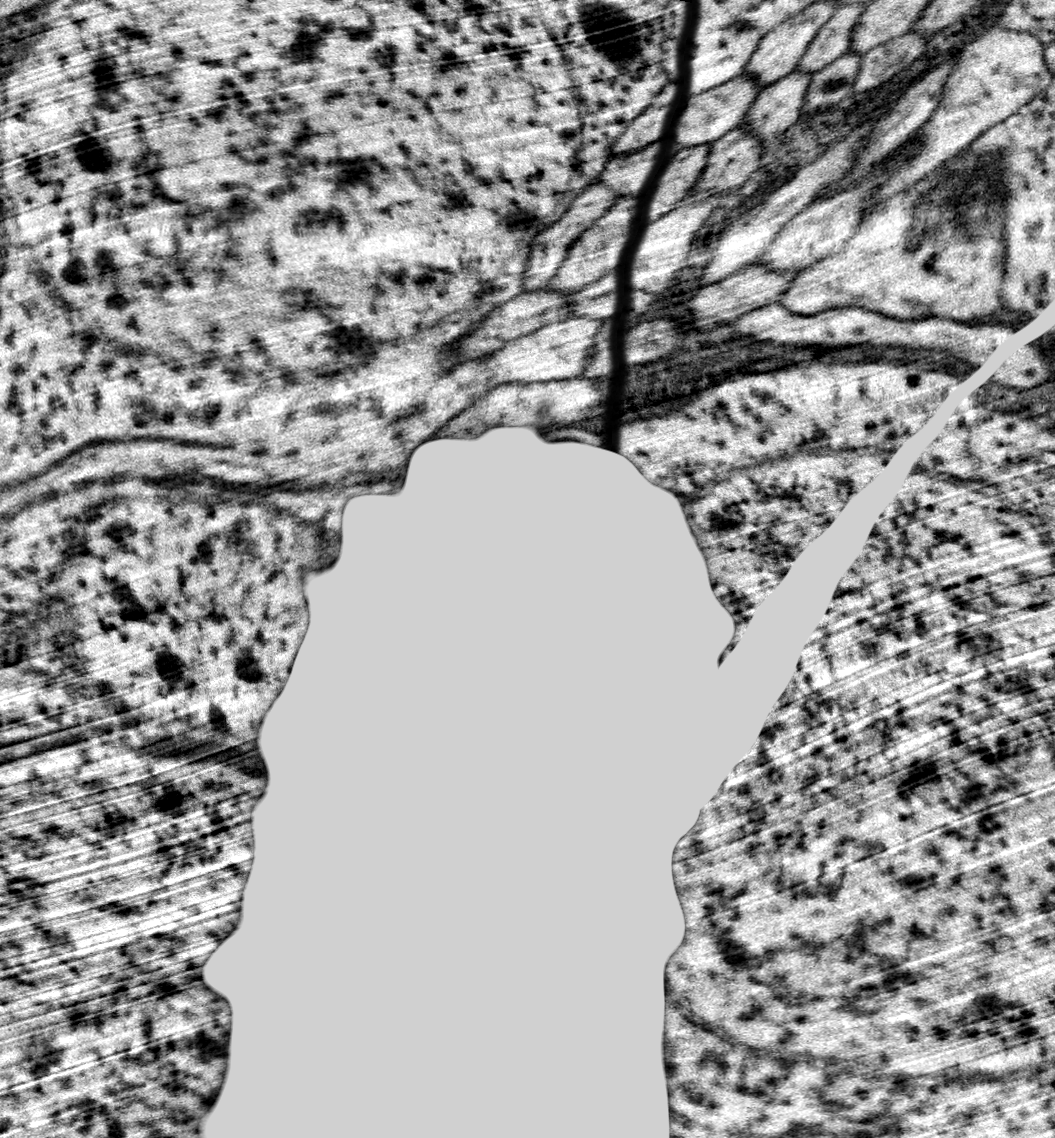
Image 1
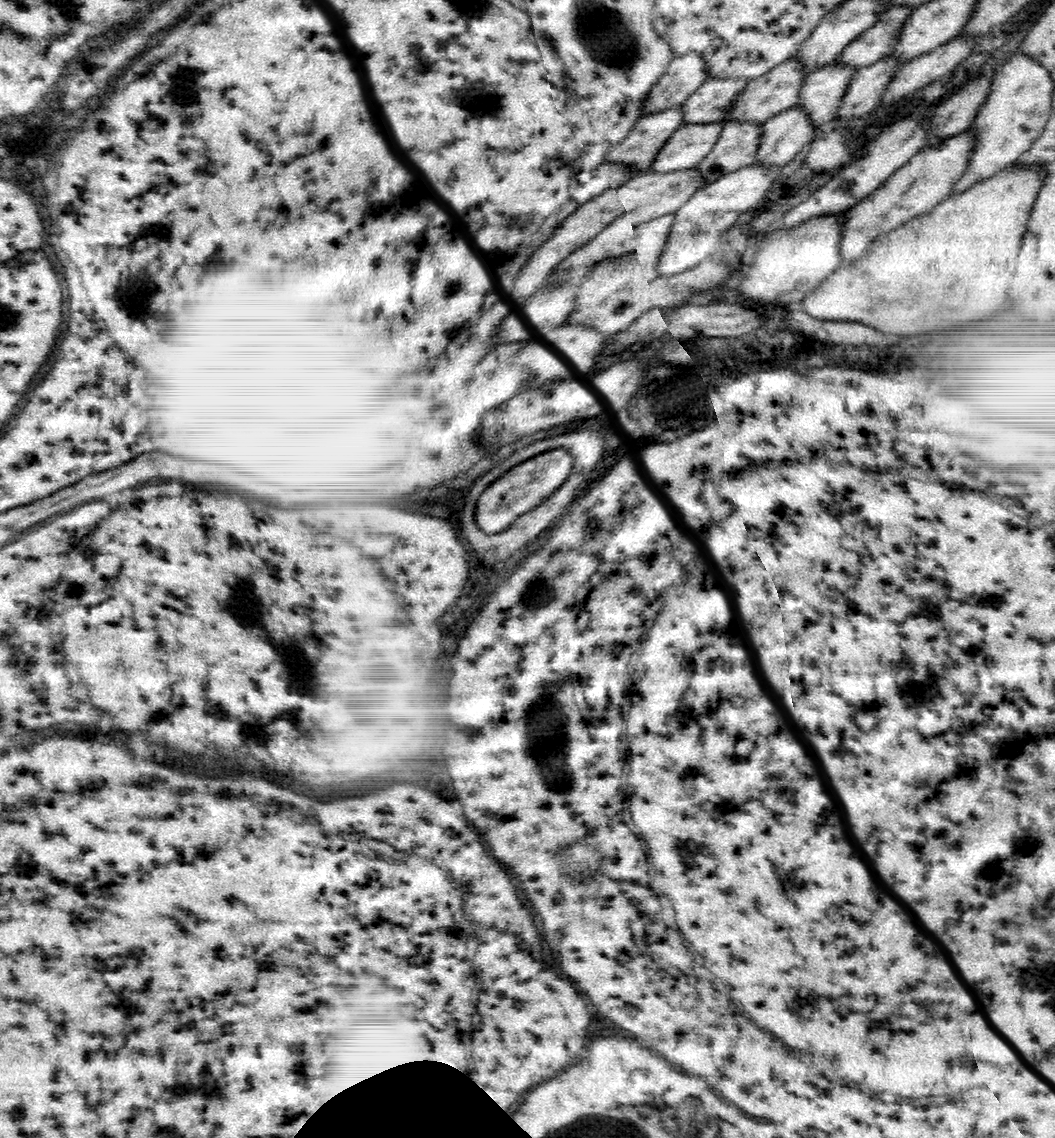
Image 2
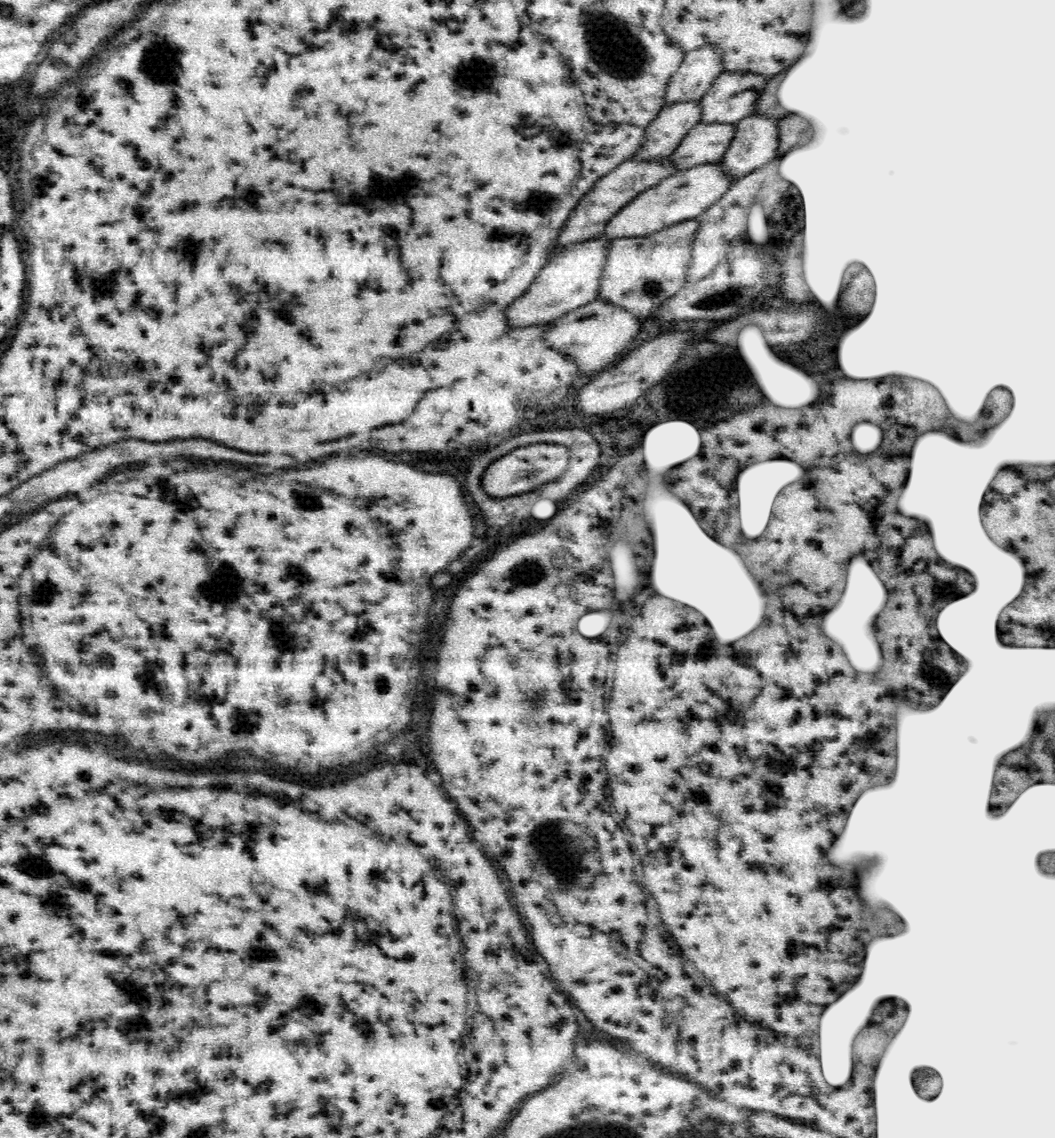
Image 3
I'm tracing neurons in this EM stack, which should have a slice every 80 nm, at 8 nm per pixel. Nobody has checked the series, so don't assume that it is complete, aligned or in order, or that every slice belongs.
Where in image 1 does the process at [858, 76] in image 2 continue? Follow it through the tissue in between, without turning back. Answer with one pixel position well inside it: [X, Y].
[831, 85]

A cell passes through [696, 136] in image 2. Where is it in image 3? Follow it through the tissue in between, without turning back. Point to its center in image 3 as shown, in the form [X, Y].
[707, 144]

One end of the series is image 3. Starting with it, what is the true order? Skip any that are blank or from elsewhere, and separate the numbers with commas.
3, 2, 1

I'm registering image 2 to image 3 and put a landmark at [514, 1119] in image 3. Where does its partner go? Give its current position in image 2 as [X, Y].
[518, 1112]

